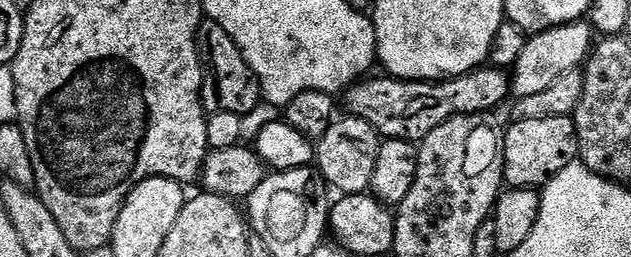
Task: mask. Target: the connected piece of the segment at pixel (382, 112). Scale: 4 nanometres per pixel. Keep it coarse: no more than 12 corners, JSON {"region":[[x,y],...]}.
{"region":[[491,64],[438,82],[369,77],[342,94],[347,117],[419,144],[463,114],[510,98]]}

